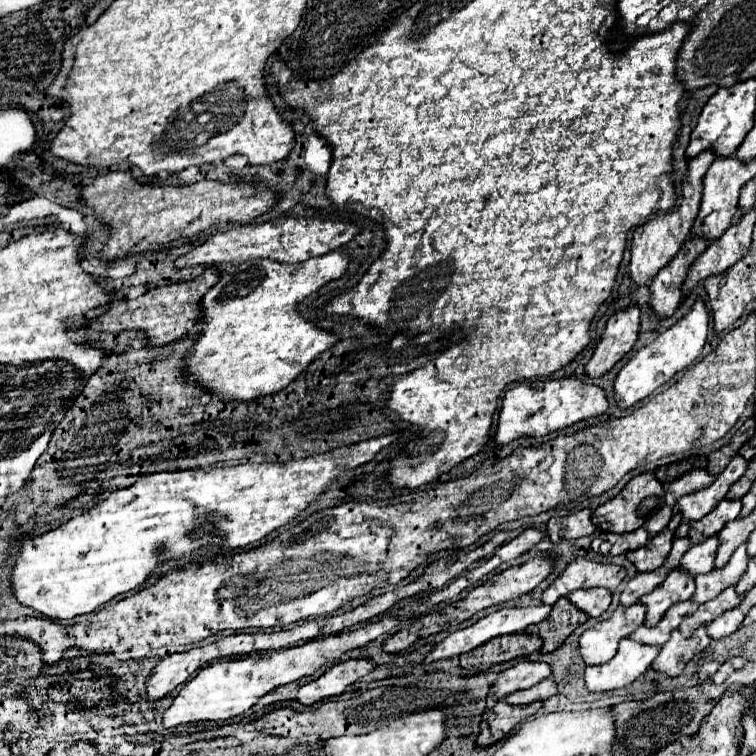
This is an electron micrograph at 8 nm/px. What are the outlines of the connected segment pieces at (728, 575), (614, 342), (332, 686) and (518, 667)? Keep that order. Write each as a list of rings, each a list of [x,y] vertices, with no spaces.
[[[744,542],[742,546],[736,548],[736,552],[726,562],[726,566],[714,568],[696,578],[696,592],[694,592],[692,600],[702,604],[702,602],[716,598],[716,594],[720,594],[720,590],[724,590],[728,586],[736,586],[740,574],[746,570],[746,564],[748,564],[748,554],[746,554],[746,542]]]
[[[632,304],[624,310],[612,314],[604,326],[602,340],[596,344],[590,362],[586,364],[586,372],[596,378],[608,372],[638,340],[640,330],[640,308]]]
[[[360,658],[360,660],[346,660],[340,662],[332,668],[328,668],[320,678],[304,684],[298,690],[296,700],[302,704],[314,704],[322,698],[330,698],[330,696],[338,696],[346,690],[346,686],[354,684],[358,678],[366,676],[370,670],[374,670],[374,662]]]
[[[516,662],[512,668],[504,670],[498,680],[492,684],[490,692],[494,698],[502,698],[506,694],[512,694],[514,690],[524,690],[530,688],[534,684],[538,684],[540,680],[548,678],[552,674],[550,664],[546,662]]]

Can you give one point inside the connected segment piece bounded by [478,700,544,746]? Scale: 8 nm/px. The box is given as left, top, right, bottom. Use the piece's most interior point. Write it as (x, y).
(496, 723)

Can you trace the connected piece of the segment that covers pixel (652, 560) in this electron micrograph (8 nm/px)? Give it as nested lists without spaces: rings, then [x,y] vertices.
[[[674,514],[672,520],[668,522],[668,526],[660,534],[656,534],[656,538],[650,538],[644,548],[630,550],[626,554],[626,558],[638,568],[638,572],[650,572],[650,570],[656,570],[658,566],[664,564],[664,560],[670,552],[670,546],[672,546],[674,532],[680,522],[682,522],[680,514]]]

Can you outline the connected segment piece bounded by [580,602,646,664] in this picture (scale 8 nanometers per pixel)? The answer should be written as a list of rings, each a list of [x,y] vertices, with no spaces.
[[[636,602],[632,606],[618,606],[606,622],[598,622],[580,636],[580,652],[586,664],[604,664],[614,658],[618,642],[644,624],[646,606]]]

